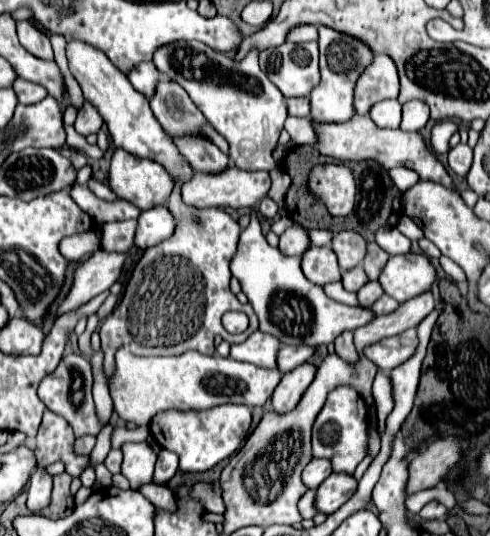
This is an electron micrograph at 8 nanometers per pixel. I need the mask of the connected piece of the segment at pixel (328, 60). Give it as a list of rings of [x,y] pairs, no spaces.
[[[327,25],[319,27],[319,69],[321,83],[311,91],[311,119],[321,123],[343,123],[355,115],[353,89],[361,73],[373,63],[373,51],[357,37],[339,33]]]

